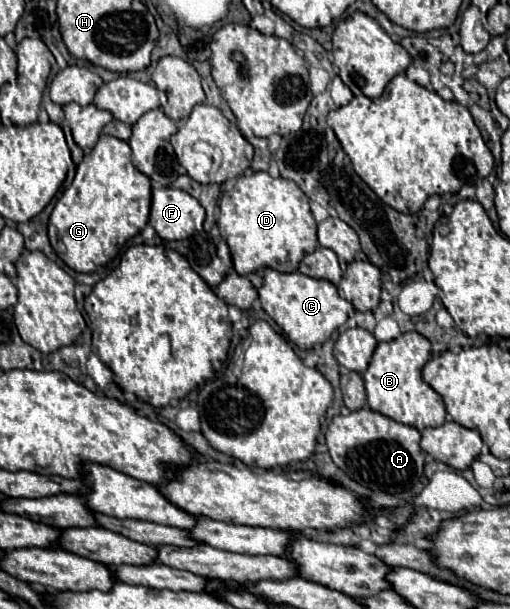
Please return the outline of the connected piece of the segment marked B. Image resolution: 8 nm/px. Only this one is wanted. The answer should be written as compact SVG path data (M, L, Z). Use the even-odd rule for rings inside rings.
M415 331L405 333L395 341L379 343L373 353L373 361L369 363L369 369L363 375L367 405L377 413L397 423L411 425L419 431L423 431L425 427L441 427L447 415L445 403L421 377L421 369L427 363L429 353L431 353L429 341Z

